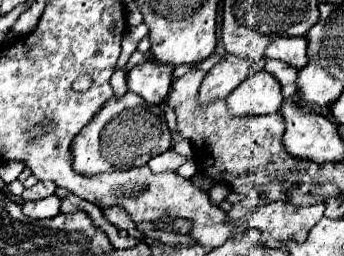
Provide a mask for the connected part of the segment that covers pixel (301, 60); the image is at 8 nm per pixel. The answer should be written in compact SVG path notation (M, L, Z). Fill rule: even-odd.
M279 37L279 41L273 41L267 47L265 57L279 59L295 69L301 69L309 63L307 59L307 37Z

